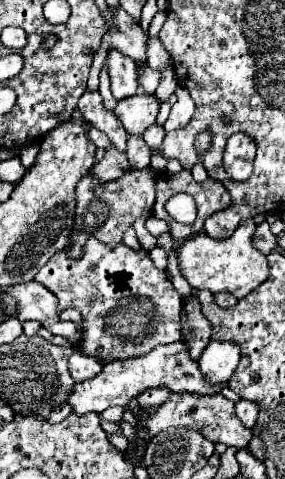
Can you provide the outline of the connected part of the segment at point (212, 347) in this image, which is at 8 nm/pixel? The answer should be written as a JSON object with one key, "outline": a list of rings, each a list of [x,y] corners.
{"outline":[[[210,342],[198,364],[200,364],[200,372],[204,376],[204,380],[208,384],[226,384],[230,380],[230,376],[234,374],[236,366],[240,360],[240,348],[232,342]]]}

